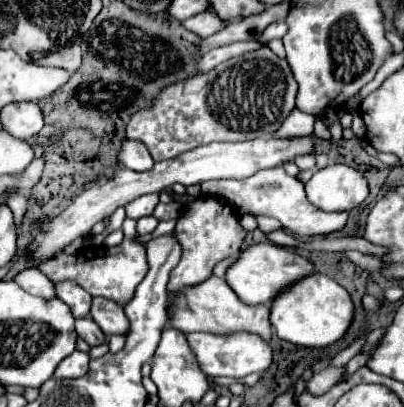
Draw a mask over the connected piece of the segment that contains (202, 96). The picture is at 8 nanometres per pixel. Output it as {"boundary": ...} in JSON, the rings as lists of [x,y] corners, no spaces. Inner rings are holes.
{"boundary":[[[264,46],[222,62],[206,74],[166,86],[150,108],[142,108],[130,118],[126,136],[142,140],[154,162],[176,158],[210,142],[240,142],[270,136],[296,108],[296,92],[298,84],[286,58],[278,58]]]}

